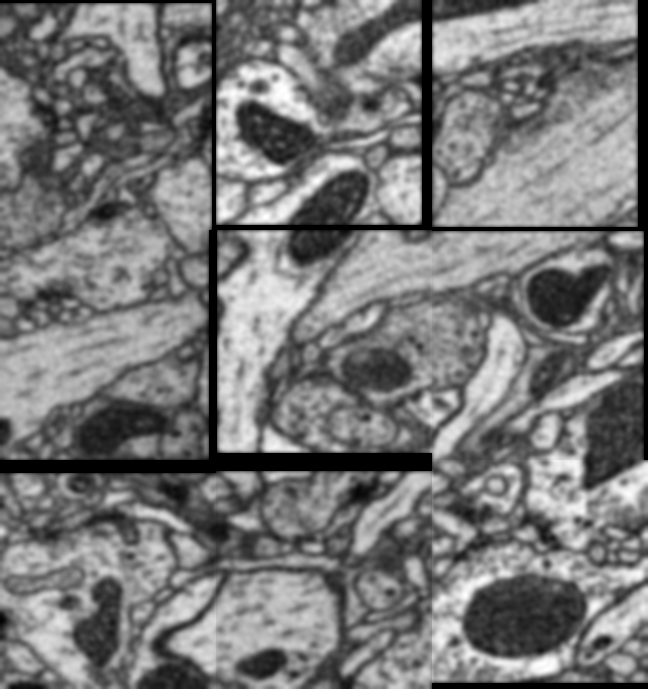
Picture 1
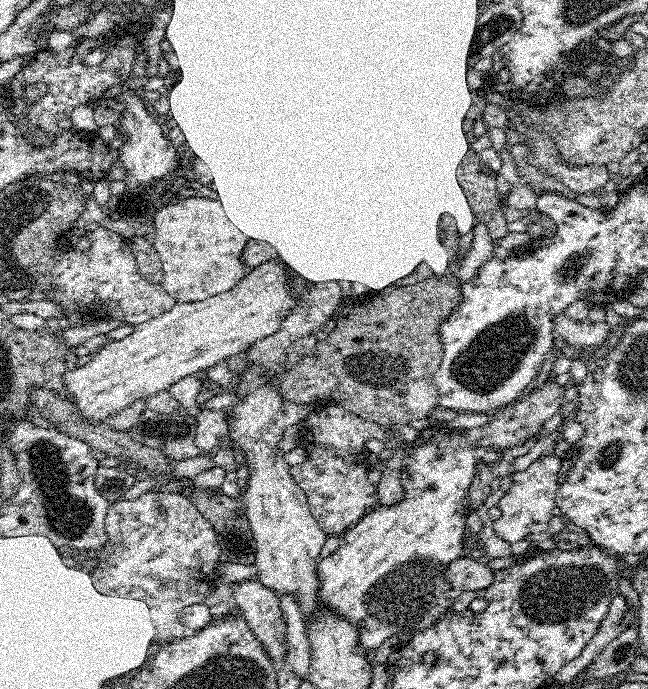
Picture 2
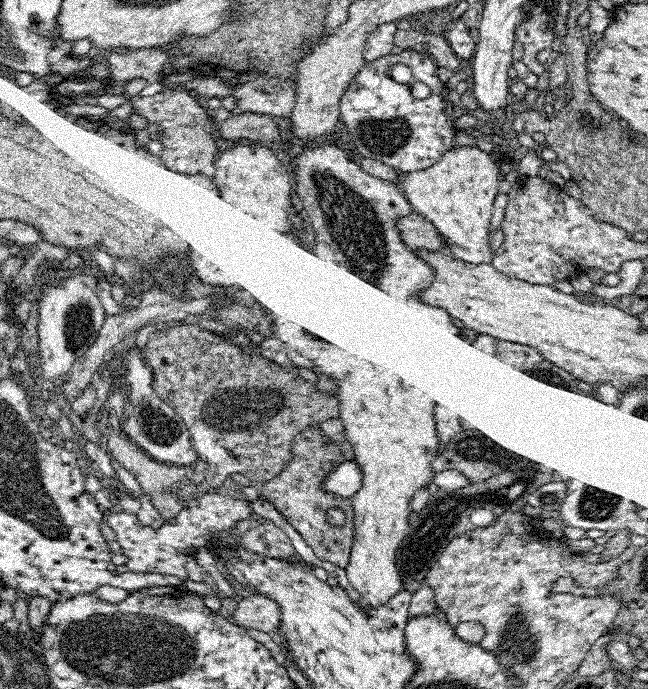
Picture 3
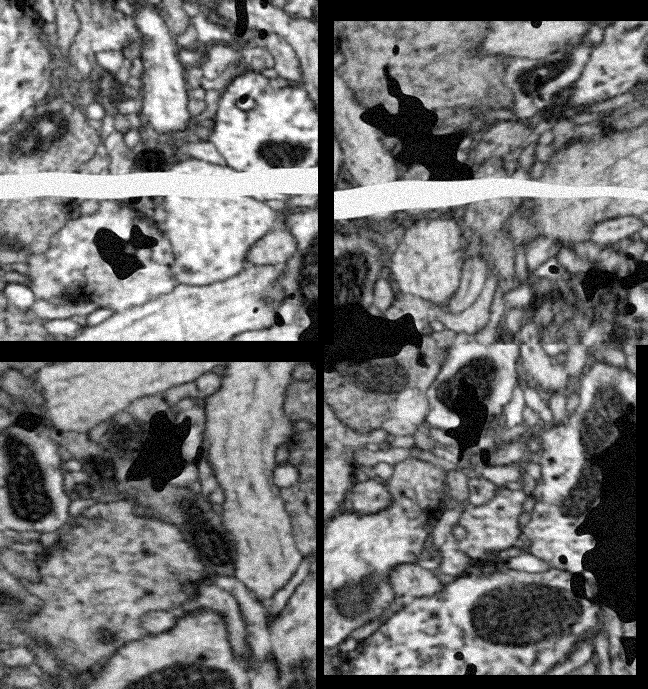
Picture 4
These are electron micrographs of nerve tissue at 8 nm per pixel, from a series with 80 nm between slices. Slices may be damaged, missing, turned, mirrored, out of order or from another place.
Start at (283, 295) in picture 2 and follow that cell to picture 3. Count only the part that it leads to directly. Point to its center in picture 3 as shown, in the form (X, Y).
(594, 344)

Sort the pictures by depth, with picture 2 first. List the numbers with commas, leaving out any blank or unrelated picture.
2, 4, 3, 1

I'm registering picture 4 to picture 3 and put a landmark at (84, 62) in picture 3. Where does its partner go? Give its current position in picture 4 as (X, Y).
(598, 61)

